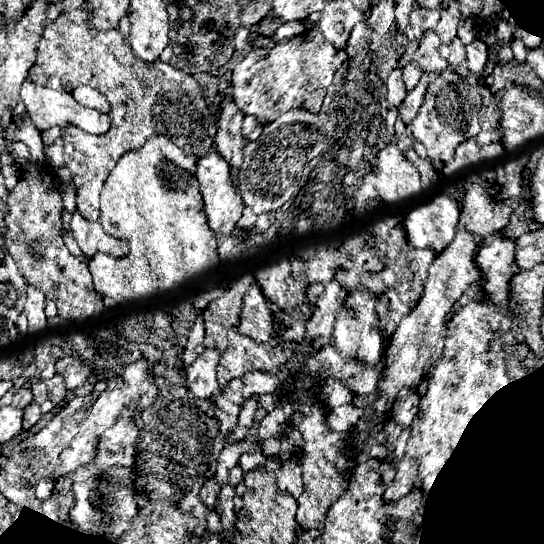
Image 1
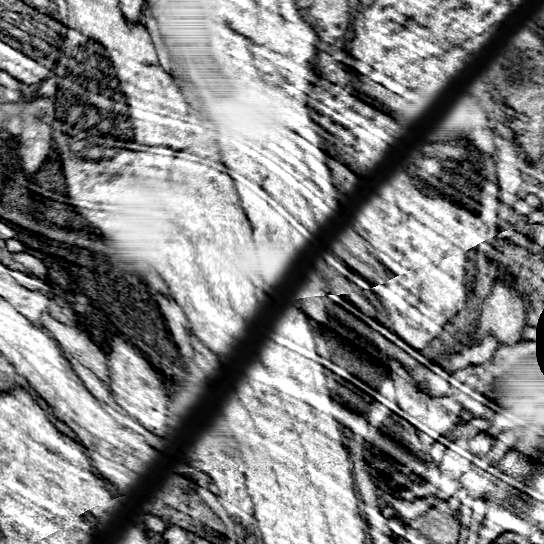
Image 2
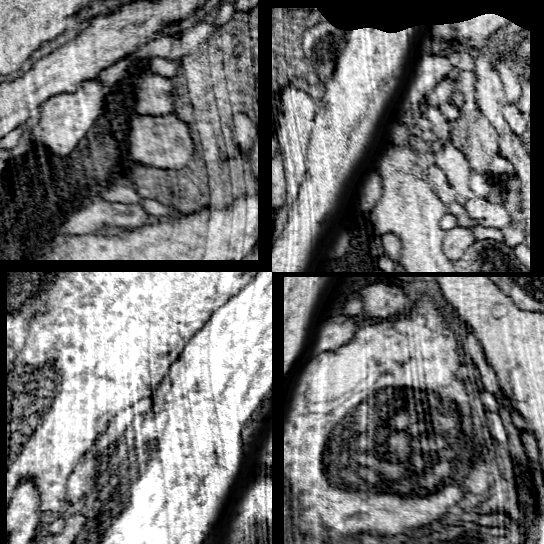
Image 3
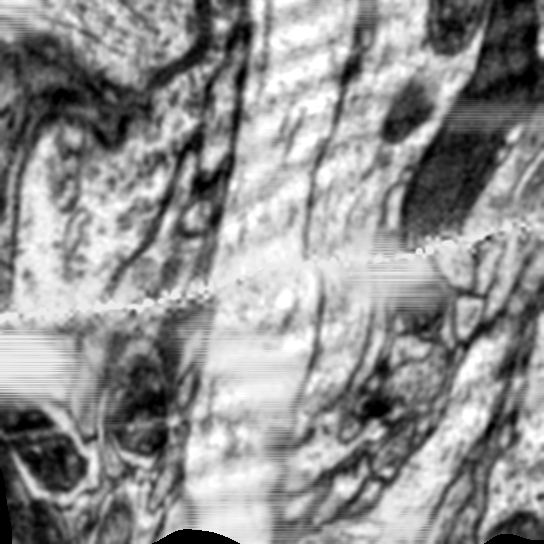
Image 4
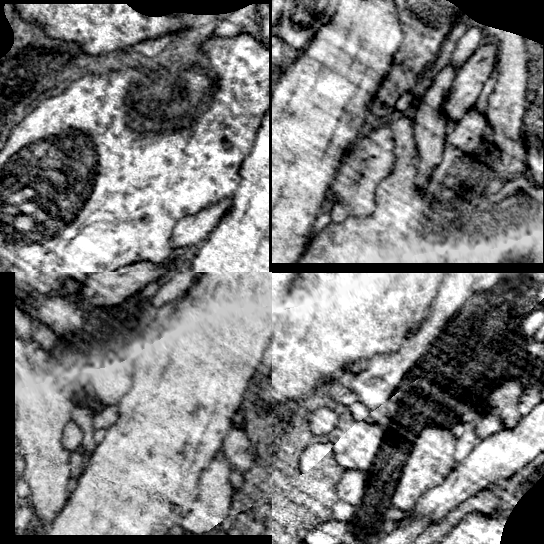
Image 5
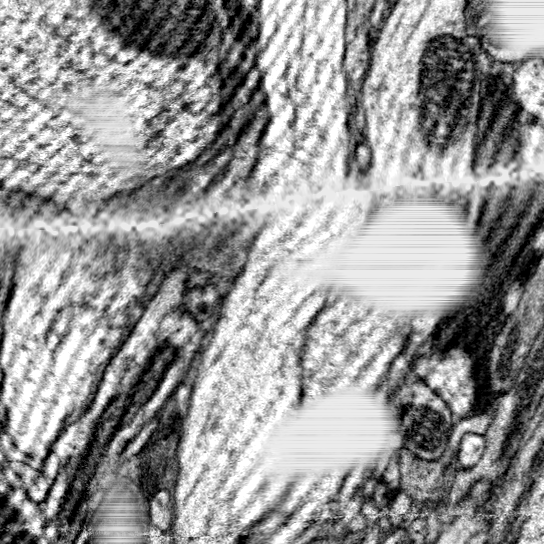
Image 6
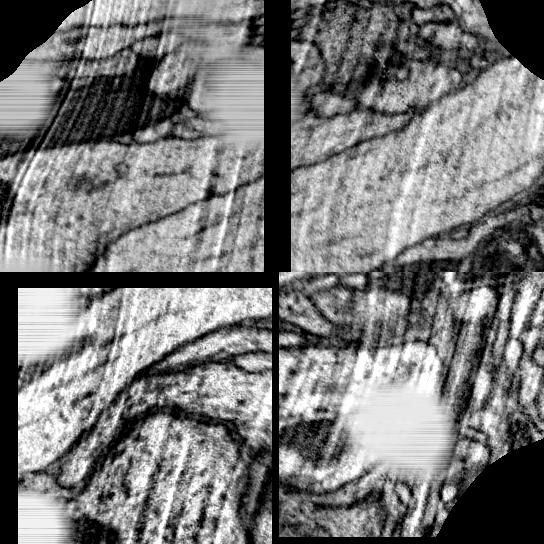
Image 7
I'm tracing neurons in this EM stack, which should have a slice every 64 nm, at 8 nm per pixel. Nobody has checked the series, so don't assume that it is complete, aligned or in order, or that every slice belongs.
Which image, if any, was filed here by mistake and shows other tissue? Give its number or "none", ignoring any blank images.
1

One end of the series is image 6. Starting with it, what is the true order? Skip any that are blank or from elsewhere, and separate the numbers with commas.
6, 4, 7, 2, 3, 5

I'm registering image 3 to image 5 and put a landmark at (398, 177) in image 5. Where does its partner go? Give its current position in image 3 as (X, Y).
(65, 447)

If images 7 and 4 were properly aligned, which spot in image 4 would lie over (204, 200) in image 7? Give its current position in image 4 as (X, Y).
(310, 214)

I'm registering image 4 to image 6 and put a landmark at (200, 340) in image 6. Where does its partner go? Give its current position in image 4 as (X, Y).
(212, 246)

